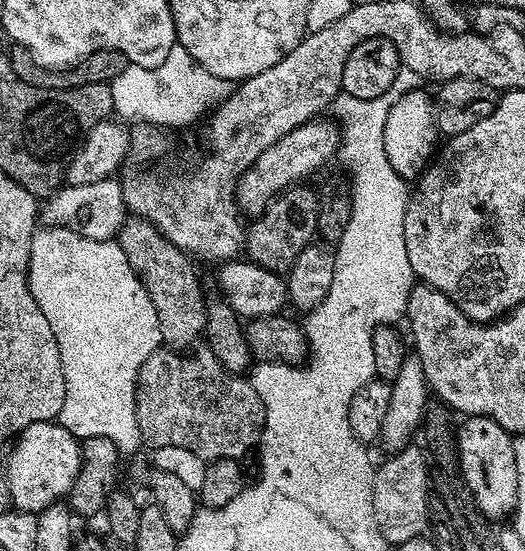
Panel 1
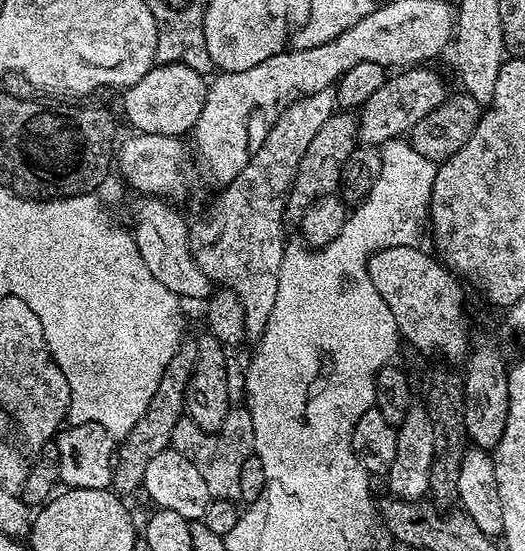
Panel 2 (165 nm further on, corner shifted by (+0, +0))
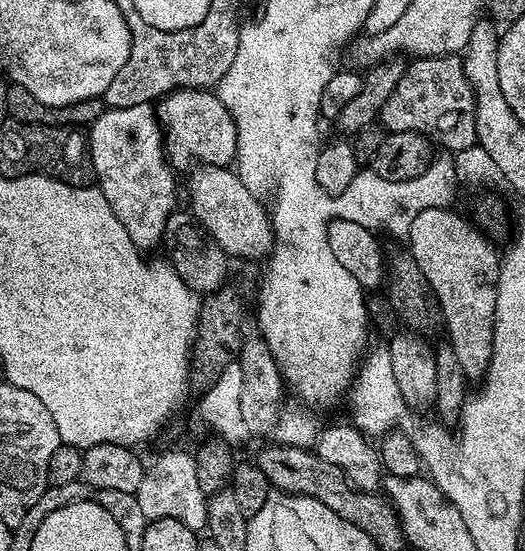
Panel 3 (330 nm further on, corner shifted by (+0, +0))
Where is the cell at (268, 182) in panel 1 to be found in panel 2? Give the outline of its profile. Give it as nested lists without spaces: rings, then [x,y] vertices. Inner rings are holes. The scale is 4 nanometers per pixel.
[[[408,66],[397,76],[389,75],[382,82],[382,87],[358,110],[356,135],[361,145],[383,146],[392,140],[399,140],[405,134],[411,133],[412,128],[430,110],[442,106],[442,102],[449,95],[450,89],[444,85],[444,80],[436,72],[431,72],[428,66]]]

